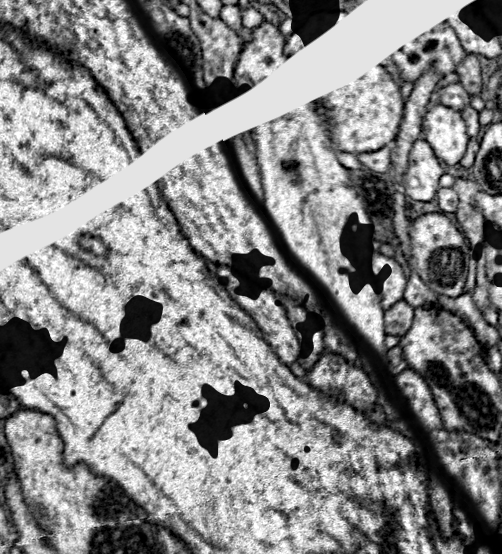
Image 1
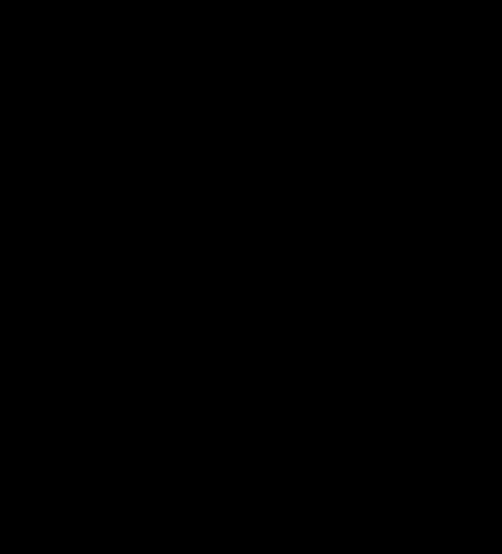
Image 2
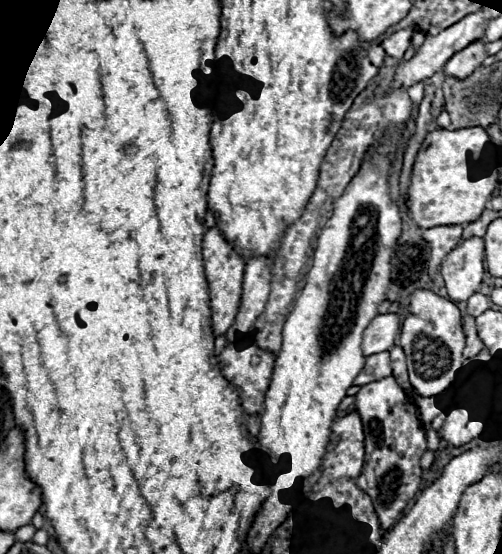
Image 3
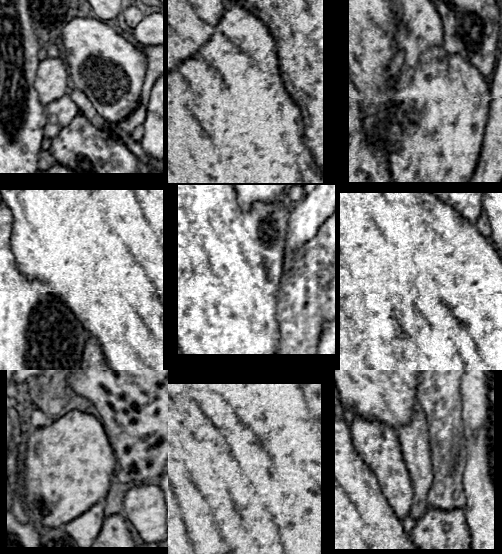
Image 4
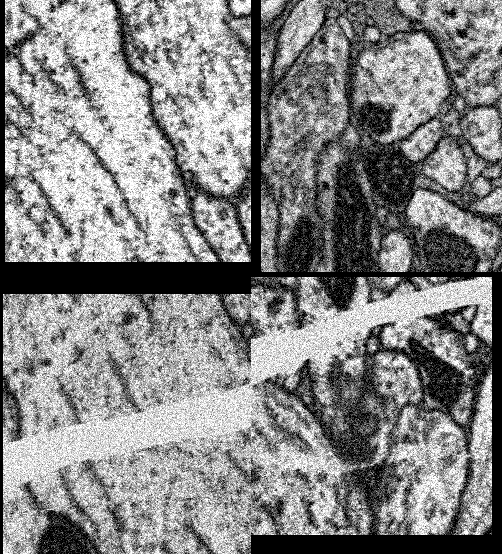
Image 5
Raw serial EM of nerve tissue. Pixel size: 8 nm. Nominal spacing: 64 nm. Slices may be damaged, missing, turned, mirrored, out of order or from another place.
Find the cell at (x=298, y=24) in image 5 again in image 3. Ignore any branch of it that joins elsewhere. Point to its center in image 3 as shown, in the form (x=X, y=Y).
(x=437, y=51)

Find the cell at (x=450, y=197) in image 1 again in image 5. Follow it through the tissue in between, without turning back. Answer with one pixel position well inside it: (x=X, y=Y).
(x=481, y=187)

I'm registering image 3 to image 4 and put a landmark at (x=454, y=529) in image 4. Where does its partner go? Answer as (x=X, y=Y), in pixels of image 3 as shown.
(x=263, y=361)

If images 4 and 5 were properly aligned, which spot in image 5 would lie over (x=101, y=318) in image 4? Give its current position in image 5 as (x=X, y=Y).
(x=112, y=531)

